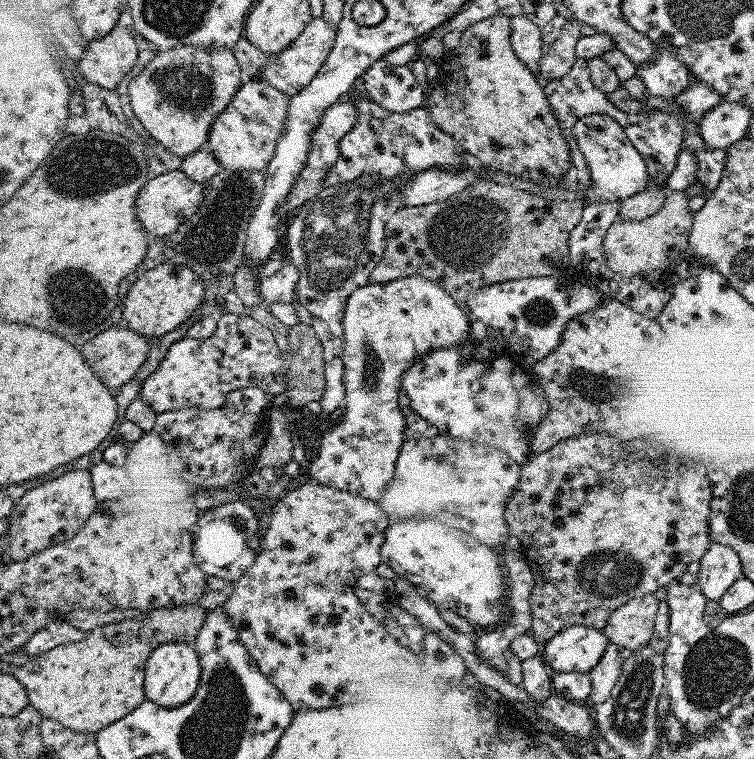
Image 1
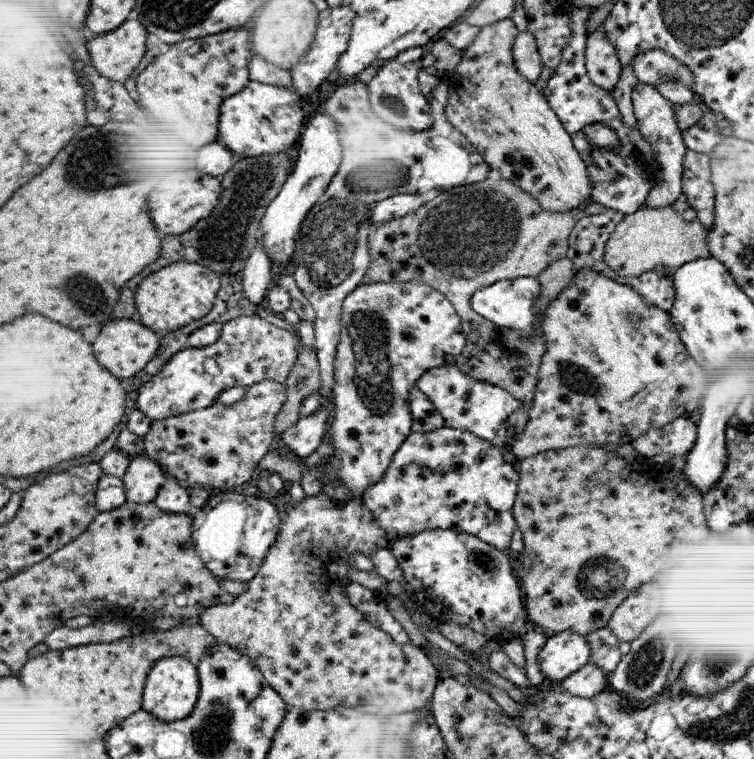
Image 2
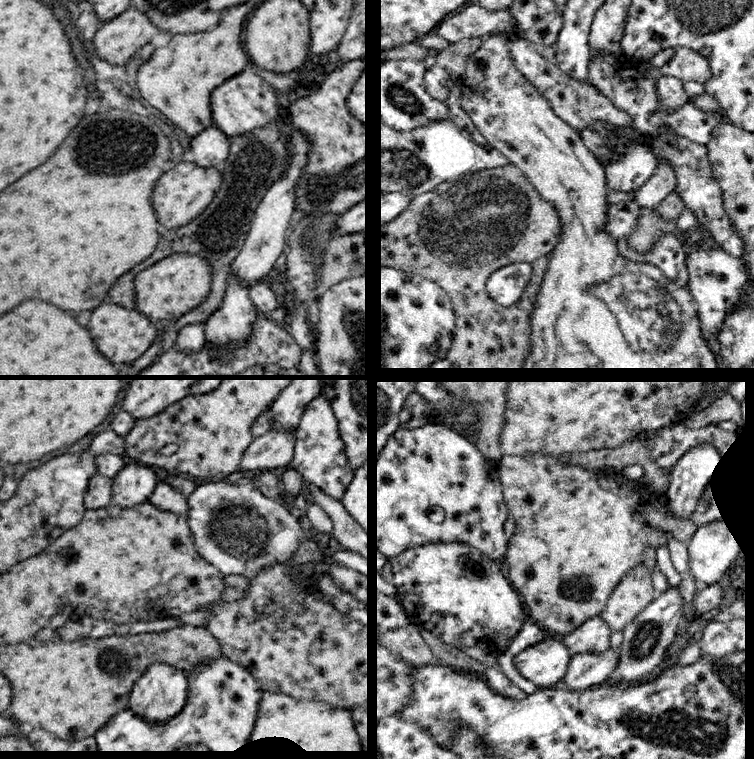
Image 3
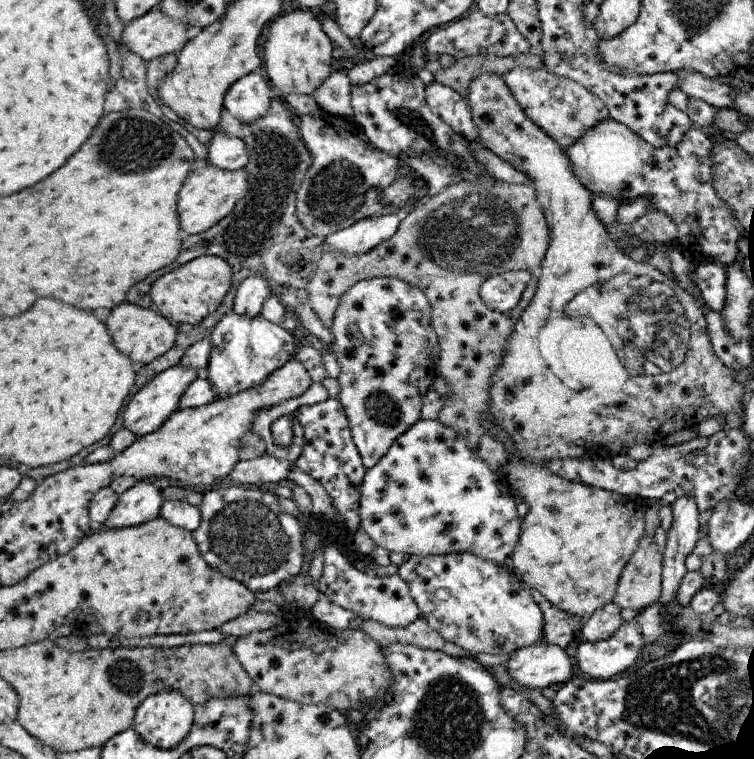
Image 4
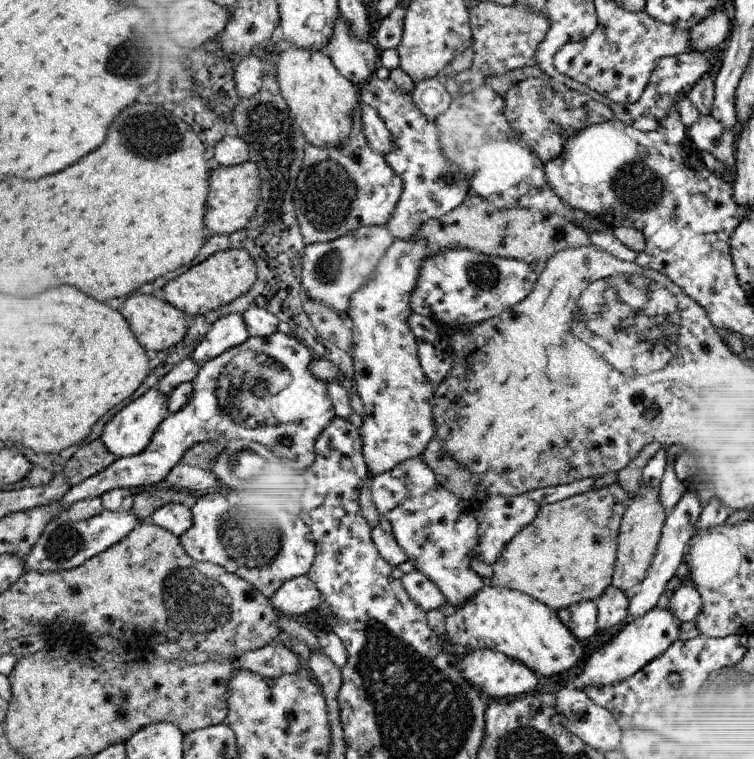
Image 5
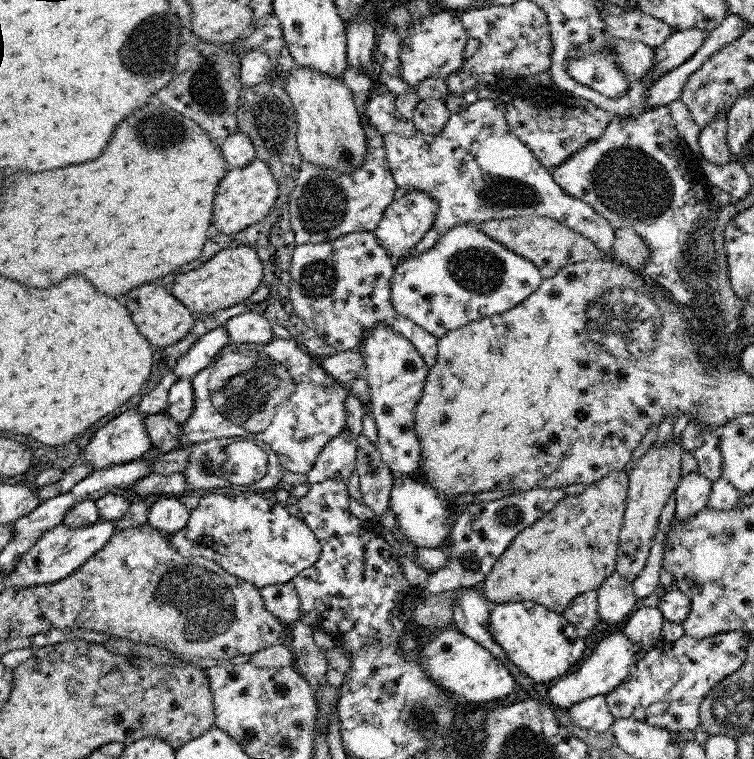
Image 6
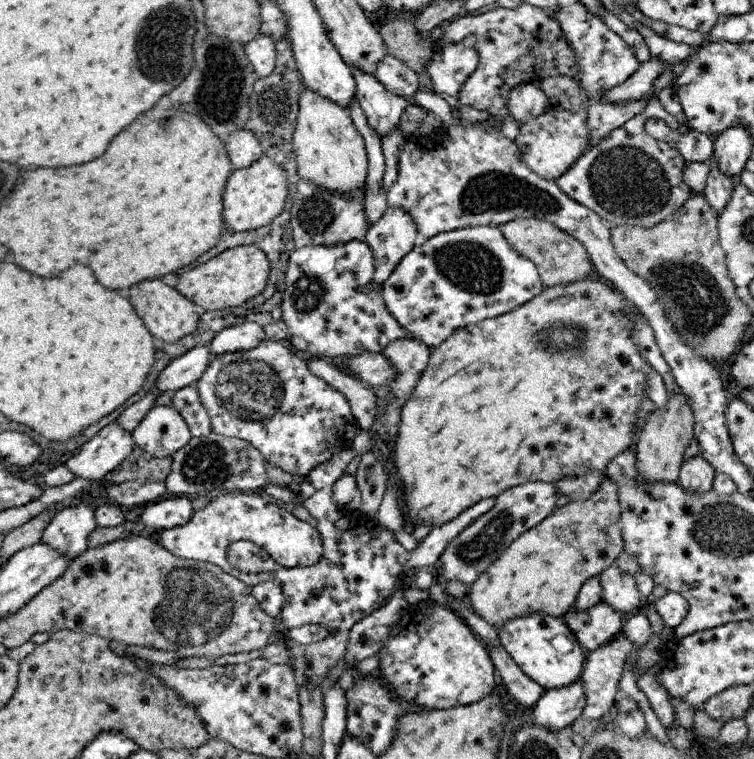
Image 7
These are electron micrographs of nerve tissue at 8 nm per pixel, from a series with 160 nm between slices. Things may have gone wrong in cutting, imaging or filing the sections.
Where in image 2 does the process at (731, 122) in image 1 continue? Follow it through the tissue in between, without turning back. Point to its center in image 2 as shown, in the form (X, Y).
(714, 127)

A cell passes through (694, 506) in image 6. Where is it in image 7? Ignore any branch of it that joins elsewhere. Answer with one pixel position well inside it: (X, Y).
(697, 477)

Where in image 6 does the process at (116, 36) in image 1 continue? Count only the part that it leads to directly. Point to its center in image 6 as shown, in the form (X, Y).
(218, 18)

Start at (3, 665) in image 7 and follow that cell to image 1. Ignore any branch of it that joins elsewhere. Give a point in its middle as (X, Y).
(4, 695)

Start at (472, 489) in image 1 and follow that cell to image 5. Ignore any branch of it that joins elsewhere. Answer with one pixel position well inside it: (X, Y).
(436, 530)

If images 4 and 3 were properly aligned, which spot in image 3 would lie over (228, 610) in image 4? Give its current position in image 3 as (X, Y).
(218, 601)

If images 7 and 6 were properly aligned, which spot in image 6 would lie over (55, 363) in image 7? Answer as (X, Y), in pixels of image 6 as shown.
(55, 363)

